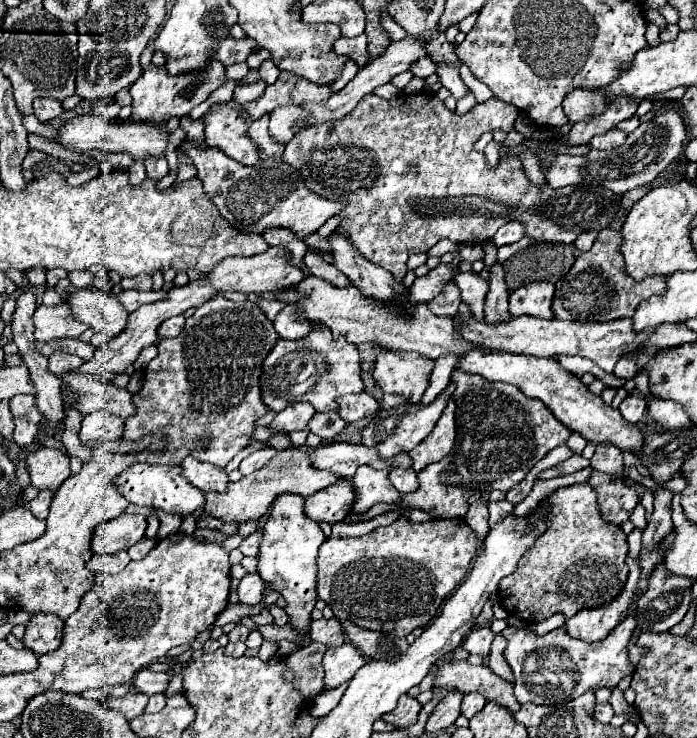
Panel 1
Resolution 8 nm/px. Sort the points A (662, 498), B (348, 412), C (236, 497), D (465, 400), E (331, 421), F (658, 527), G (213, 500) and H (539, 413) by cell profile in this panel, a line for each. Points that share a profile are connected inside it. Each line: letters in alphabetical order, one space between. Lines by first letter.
A F
B
C G
D H
E

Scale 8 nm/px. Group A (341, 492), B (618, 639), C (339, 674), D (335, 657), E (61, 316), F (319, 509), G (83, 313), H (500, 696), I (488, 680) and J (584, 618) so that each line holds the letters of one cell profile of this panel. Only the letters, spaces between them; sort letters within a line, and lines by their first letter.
A F
B
C D
E
G
H I
J

